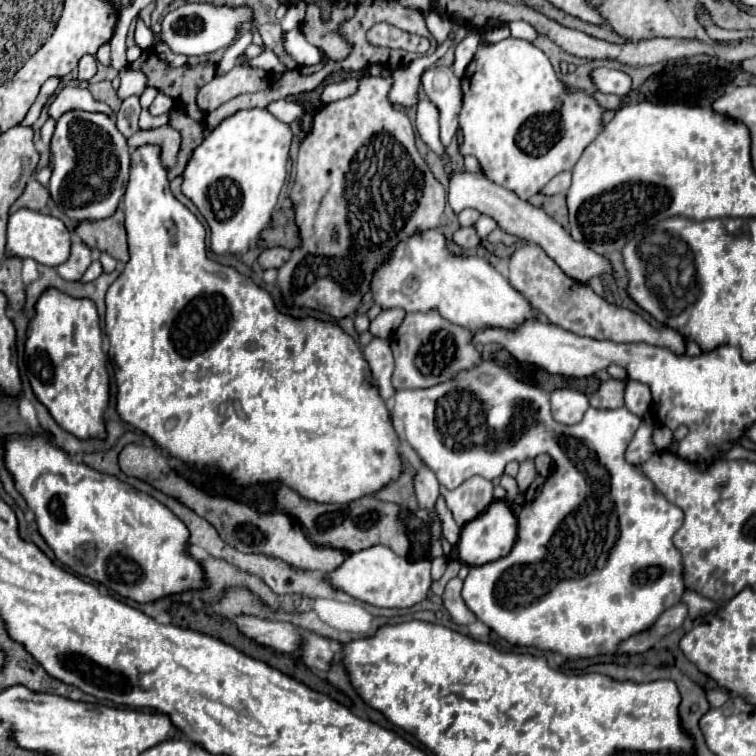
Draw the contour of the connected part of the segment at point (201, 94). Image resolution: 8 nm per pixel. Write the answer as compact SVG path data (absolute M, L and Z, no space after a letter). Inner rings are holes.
M234 67L224 75L216 75L210 83L206 83L198 91L198 107L208 113L218 109L222 103L242 95L242 93L258 93L270 87L270 73L262 69L250 67Z

